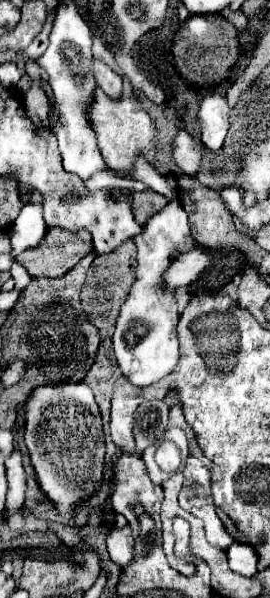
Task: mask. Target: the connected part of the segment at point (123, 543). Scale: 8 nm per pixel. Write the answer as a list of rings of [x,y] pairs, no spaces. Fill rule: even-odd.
[[[126,523],[124,527],[110,529],[110,533],[106,537],[106,545],[108,545],[108,553],[116,565],[120,565],[120,567],[128,565],[132,561],[132,547],[134,547],[130,525]]]

